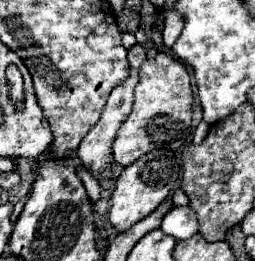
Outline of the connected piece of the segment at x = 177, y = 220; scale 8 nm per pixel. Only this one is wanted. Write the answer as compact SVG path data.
M174 207L162 221L160 227L166 235L176 237L178 241L184 241L198 233L198 219L192 213L190 207Z

